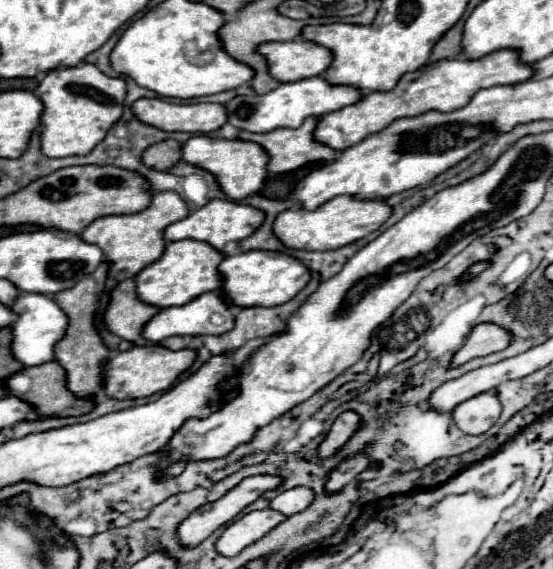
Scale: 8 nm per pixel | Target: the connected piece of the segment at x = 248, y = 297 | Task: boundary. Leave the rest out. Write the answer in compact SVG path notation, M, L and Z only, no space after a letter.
M242 251L228 255L218 265L222 277L220 291L238 307L270 307L292 299L308 281L310 271L296 259L276 251Z

